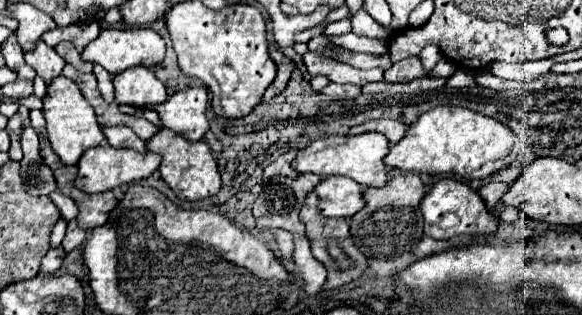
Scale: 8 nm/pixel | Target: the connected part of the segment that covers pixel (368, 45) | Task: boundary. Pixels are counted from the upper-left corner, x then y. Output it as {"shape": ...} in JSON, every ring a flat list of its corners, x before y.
{"shape":[[353,32,343,34,343,36,329,36,329,42,333,46,351,50,351,52,365,52,365,54,385,54,387,52,387,42,385,40,371,40,371,38,361,38]]}

